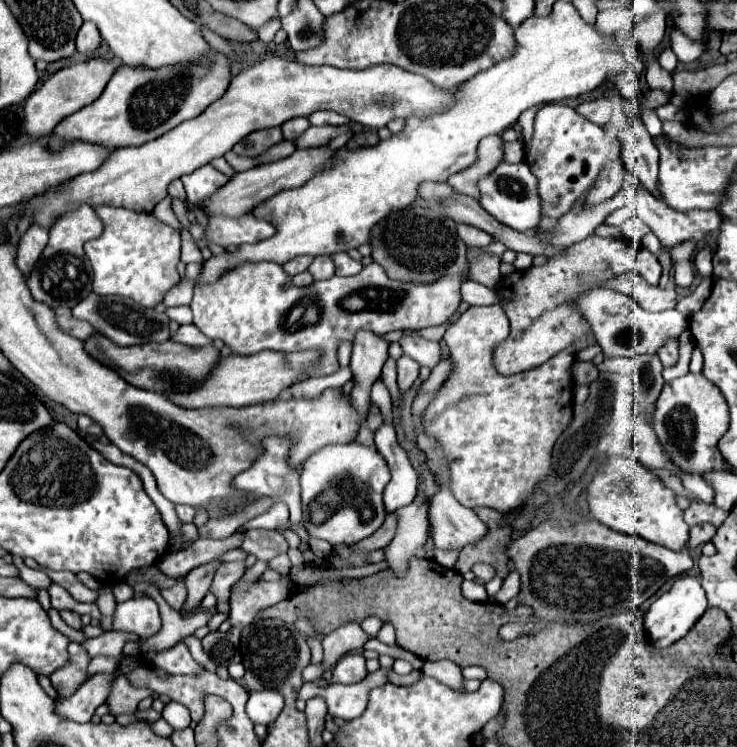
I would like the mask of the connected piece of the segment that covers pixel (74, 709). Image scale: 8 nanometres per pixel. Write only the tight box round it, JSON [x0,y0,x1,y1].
[56,675,114,723]

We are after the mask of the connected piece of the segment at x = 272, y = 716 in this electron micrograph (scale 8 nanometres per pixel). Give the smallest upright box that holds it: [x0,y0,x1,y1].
[246,691,284,727]

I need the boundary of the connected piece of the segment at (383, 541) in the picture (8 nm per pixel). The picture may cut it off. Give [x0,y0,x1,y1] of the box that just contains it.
[352,513,396,551]

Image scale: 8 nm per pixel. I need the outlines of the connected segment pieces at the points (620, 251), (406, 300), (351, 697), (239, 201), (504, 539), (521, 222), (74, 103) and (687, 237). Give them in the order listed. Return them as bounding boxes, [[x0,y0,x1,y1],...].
[[494,235,662,375],[190,261,470,377],[298,668,391,720],[206,147,336,217],[454,507,512,581],[480,163,542,231],[24,59,116,137],[624,173,720,249]]

